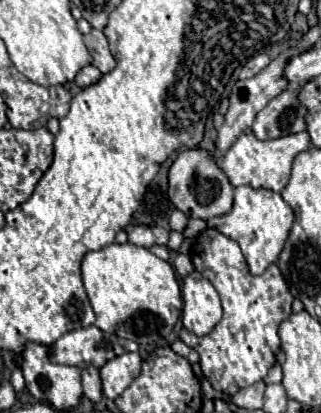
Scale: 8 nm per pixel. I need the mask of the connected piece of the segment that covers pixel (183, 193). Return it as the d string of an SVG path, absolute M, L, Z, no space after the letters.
M200 148L184 150L178 154L178 158L174 160L168 172L168 182L170 182L170 188L168 188L170 202L190 218L210 220L230 212L234 188L228 182L226 174L222 174L218 164L212 160L212 156Z

